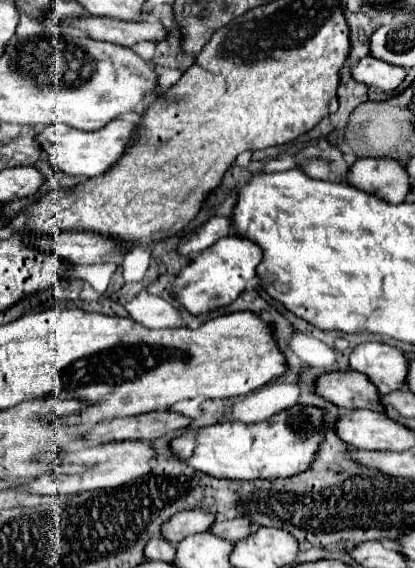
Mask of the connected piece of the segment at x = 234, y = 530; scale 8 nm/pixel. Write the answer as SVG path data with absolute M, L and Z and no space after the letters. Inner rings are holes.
M239 517L239 519L231 519L231 521L215 521L209 531L213 535L219 535L231 543L237 543L239 539L247 537L251 531L249 531L249 521Z

